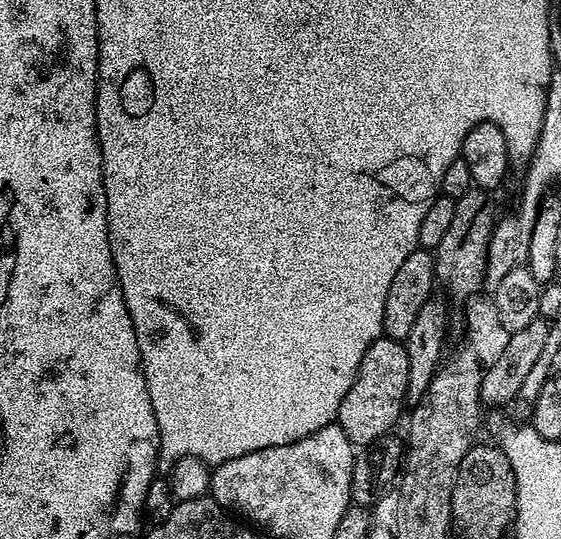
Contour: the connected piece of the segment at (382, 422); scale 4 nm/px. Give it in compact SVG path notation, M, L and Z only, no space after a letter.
M385 334L378 337L364 350L364 358L358 367L356 378L340 402L337 423L348 434L355 446L369 446L391 431L398 419L403 419L408 401L408 350L401 340L394 340Z

